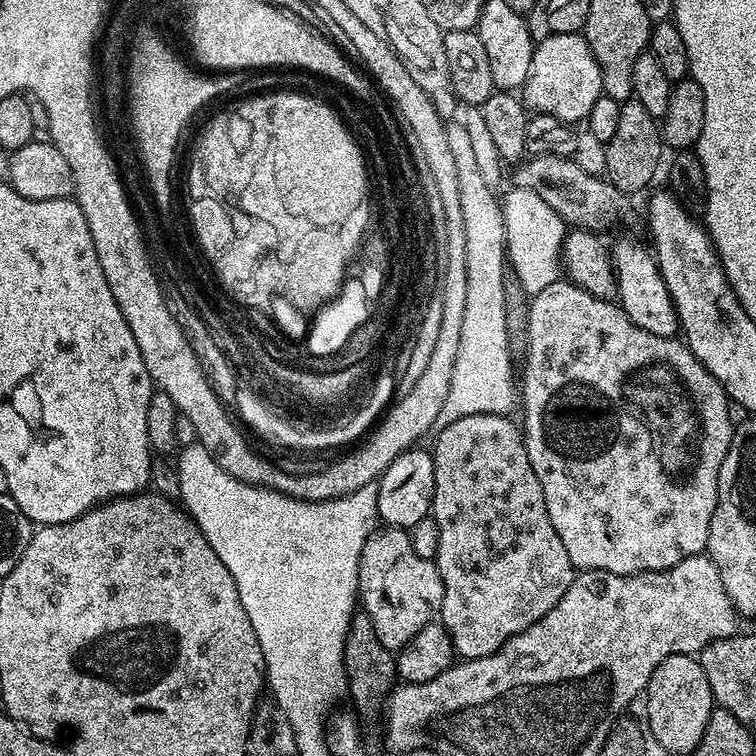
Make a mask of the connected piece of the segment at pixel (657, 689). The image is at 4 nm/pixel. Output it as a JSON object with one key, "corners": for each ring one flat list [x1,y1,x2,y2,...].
{"corners":[[695,655,670,656,656,669,648,682,646,697,648,696,648,724,647,731,668,752,695,753,703,740,708,719,714,709,710,682,706,682,706,674,702,670,699,659]]}

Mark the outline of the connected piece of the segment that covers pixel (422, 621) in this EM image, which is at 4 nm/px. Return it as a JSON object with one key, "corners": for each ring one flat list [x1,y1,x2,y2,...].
{"corners":[[380,526,370,534,370,538,366,538,366,546,362,546,360,555,358,578,359,603,373,623,382,646,391,650,408,645,422,626,433,623,442,606,444,587,435,560,417,554,411,535,403,528]]}

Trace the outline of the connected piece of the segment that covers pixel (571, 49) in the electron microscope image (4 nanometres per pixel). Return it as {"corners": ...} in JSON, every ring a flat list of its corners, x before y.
{"corners":[[574,32,554,34,536,44,530,75,522,89,522,99,533,113,553,116,565,122,584,122,603,91,600,67,583,35]]}

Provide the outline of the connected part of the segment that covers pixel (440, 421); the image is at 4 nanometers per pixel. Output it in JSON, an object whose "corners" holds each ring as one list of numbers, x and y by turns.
{"corners":[[460,122,449,123,446,127,446,138,450,142,450,150,454,150,454,166,458,170,458,182,460,183,460,193,462,194,462,214,466,222,466,256,468,262,468,282,466,284,466,315,462,318,462,342,458,346,458,358,454,366,454,378,450,382,450,394,446,396,446,402,442,404,442,414,438,414,437,425,443,426,454,422,458,418,466,418,470,414,482,414,483,412,493,412,499,416,511,413,512,407,518,404,518,376,512,373,512,340,508,337,508,276,510,263,508,255,507,228,504,225,504,209,501,201,496,200,497,193,490,186,486,186,485,179,482,178,482,170,478,170,477,159,474,158,473,147,470,144,470,137,464,126]]}

